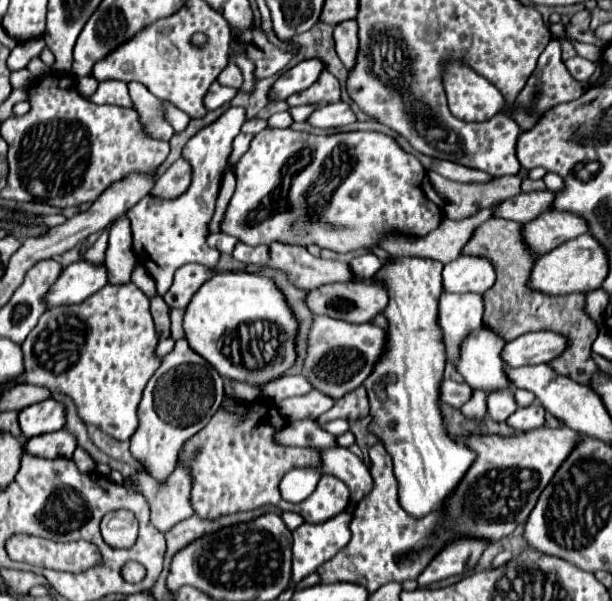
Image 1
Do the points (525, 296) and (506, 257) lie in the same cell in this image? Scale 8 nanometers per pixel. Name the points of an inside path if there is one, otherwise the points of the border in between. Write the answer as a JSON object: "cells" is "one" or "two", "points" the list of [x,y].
{"cells":"one","points":[[517,276]]}

